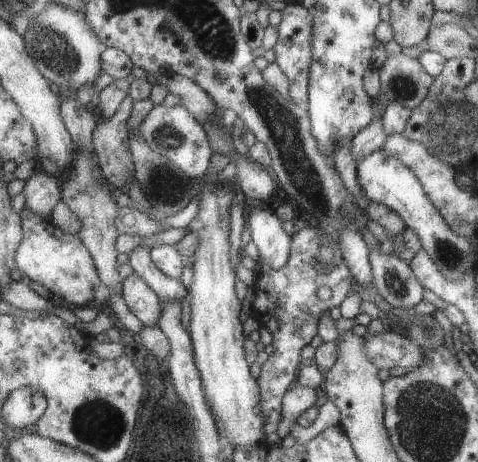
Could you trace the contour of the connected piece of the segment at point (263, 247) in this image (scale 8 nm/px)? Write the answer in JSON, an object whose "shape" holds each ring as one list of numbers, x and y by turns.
{"shape":[[257,207,248,216,252,241,260,250,260,261,279,270,290,257,292,237,283,229,281,219,269,207]]}

